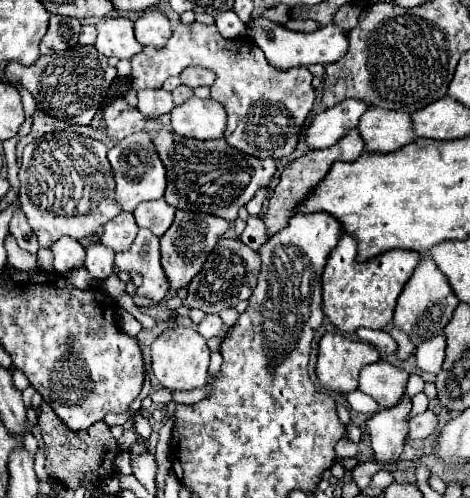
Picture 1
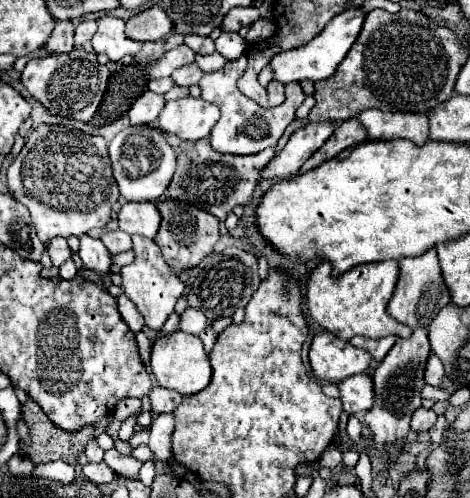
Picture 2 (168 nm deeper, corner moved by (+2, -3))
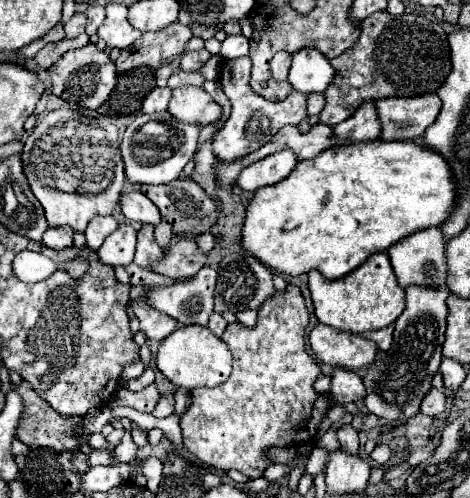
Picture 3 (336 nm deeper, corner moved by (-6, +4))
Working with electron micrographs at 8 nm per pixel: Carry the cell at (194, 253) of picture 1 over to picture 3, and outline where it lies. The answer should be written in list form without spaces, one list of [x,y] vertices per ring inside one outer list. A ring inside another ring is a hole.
[[[174,180],[162,186],[140,186],[140,192],[144,192],[162,212],[162,222],[154,226],[154,238],[160,246],[166,246],[174,234],[188,234],[192,238],[198,238],[202,232],[212,230],[216,226],[216,204],[214,200],[192,180]]]

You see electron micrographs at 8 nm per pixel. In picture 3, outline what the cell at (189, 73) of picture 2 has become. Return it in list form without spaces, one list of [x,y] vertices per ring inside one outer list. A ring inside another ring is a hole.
[[[206,48],[186,52],[186,54],[180,58],[180,68],[186,70],[186,72],[196,72],[196,70],[200,70],[200,68],[206,64],[208,58],[210,58],[210,52],[208,52]]]

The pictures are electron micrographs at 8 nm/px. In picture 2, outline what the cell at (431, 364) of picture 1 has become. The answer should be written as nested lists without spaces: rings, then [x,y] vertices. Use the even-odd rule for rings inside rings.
[[[430,353],[428,363],[426,363],[426,371],[424,371],[424,381],[428,385],[440,387],[440,379],[444,377],[444,365],[440,363],[440,359],[436,359],[436,355]]]

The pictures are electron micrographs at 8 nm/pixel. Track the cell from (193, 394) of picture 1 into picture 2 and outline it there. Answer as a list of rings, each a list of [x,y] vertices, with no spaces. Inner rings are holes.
[[[154,387],[150,391],[150,401],[152,401],[152,411],[172,413],[182,403],[182,395],[164,387]]]

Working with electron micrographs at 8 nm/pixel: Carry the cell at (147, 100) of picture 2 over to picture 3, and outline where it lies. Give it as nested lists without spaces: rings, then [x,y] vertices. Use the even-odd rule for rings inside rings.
[[[154,88],[148,98],[144,100],[142,112],[144,114],[154,114],[154,112],[162,112],[168,108],[170,102],[170,88]]]

